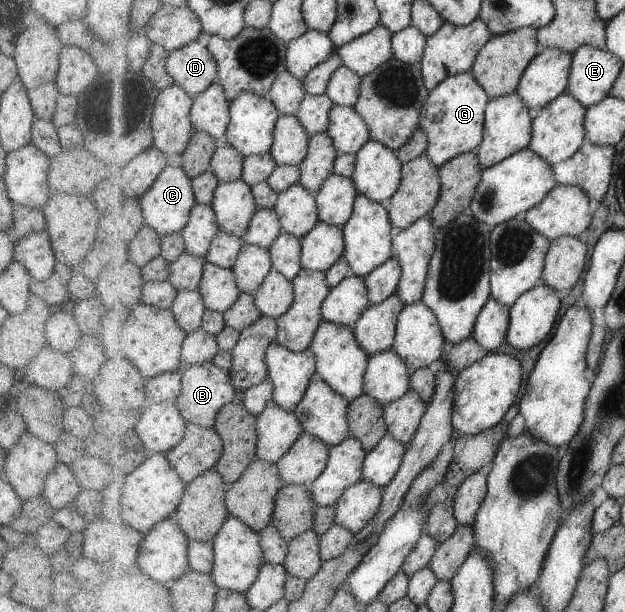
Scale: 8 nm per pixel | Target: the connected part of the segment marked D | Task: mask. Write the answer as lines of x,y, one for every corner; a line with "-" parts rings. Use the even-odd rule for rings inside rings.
193,42
166,59
167,71
189,95
195,97
218,81
218,63
208,46

